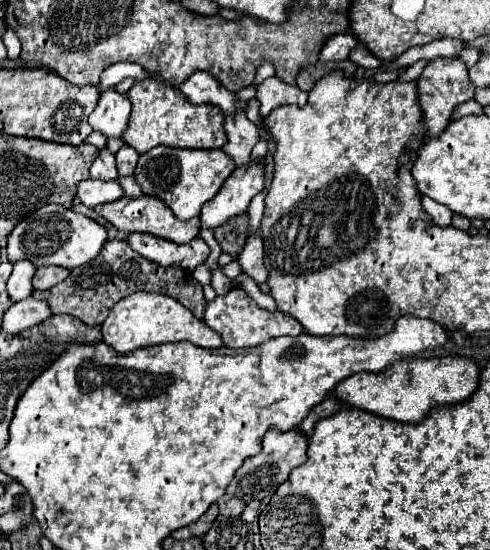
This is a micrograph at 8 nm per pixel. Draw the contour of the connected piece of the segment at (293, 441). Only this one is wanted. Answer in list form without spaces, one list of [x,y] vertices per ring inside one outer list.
[[[271,428],[263,438],[261,452],[257,456],[247,458],[243,462],[243,466],[237,470],[235,478],[227,486],[227,494],[233,498],[239,498],[243,502],[263,500],[267,496],[273,496],[277,492],[277,488],[289,478],[291,470],[301,466],[303,460],[307,460],[307,438],[303,434],[299,434],[297,430],[275,432],[275,428]]]

